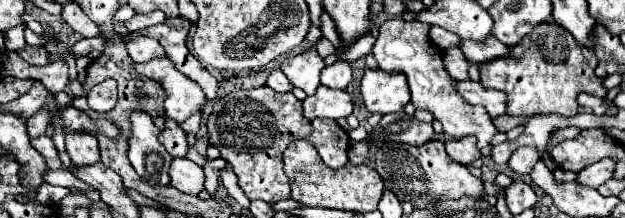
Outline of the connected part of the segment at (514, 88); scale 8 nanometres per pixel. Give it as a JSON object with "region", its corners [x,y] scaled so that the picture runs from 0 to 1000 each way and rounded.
{"region":[[[885,96],[859,115],[840,161],[808,261],[786,271],[766,307],[773,399],[789,399],[811,436],[811,528],[866,528],[894,518],[904,537],[923,528],[923,436],[930,417],[952,445],[968,445],[971,408],[965,372],[949,335],[955,261],[946,225],[926,216],[910,142],[901,142]]]}

